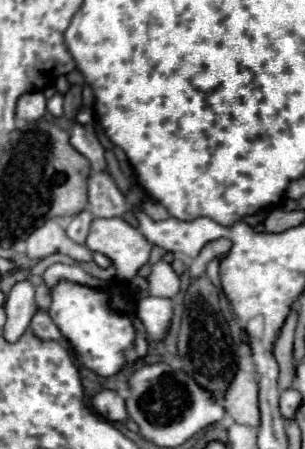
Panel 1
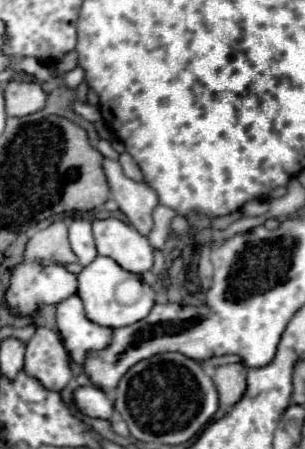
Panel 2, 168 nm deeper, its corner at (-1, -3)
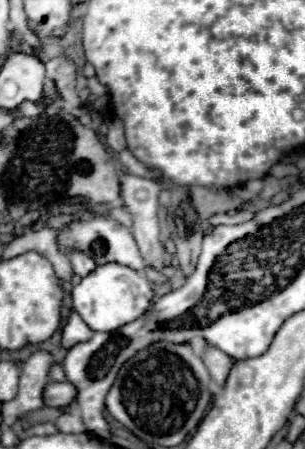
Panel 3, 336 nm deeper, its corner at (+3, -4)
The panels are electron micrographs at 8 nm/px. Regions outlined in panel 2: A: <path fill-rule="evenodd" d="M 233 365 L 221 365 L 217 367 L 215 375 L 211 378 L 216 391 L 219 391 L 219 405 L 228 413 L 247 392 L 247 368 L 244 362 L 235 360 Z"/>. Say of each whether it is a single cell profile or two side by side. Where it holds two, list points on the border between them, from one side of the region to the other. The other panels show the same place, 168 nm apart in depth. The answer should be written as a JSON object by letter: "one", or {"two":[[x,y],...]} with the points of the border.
{"A":"one"}

